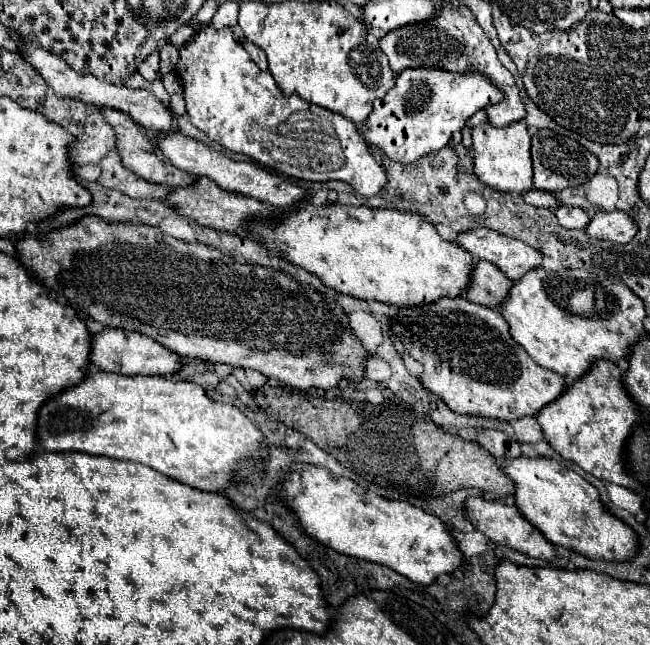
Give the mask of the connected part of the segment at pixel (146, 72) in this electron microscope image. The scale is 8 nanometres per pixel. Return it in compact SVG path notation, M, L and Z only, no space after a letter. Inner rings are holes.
M155 51L153 55L149 55L141 65L139 65L139 73L147 79L147 81L155 81L159 79L159 53Z

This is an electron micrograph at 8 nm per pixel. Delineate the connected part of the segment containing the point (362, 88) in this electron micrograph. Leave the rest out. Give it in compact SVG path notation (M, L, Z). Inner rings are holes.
M245 1L239 9L239 27L247 41L253 41L269 55L269 71L283 91L283 95L299 95L301 99L335 111L355 125L365 121L373 109L377 97L385 97L393 87L395 79L389 69L387 57L379 49L379 39L369 31L369 27L347 13L341 5L333 1L319 3L299 3L283 1L277 5L265 5L259 1Z

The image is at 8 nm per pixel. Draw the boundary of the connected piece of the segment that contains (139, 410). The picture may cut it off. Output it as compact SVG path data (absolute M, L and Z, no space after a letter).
M105 371L87 373L75 387L67 387L49 397L49 401L37 413L35 435L37 445L45 451L81 451L89 455L143 463L179 483L215 493L221 493L229 483L229 475L237 459L259 459L265 451L263 433L231 403L209 399L201 385L191 381L173 381L167 377L129 377Z

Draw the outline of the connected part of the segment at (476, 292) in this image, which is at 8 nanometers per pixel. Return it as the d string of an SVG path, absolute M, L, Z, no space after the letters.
M479 261L473 267L469 277L469 285L465 289L465 299L485 305L497 307L511 287L511 279L507 279L495 265L489 261Z

